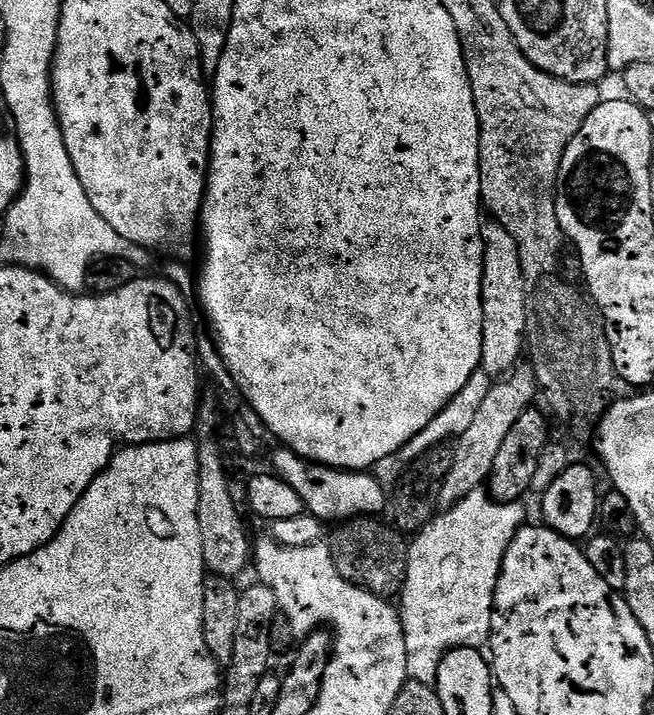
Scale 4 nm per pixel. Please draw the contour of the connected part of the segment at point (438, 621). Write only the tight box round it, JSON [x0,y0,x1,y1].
[398,490,525,685]

